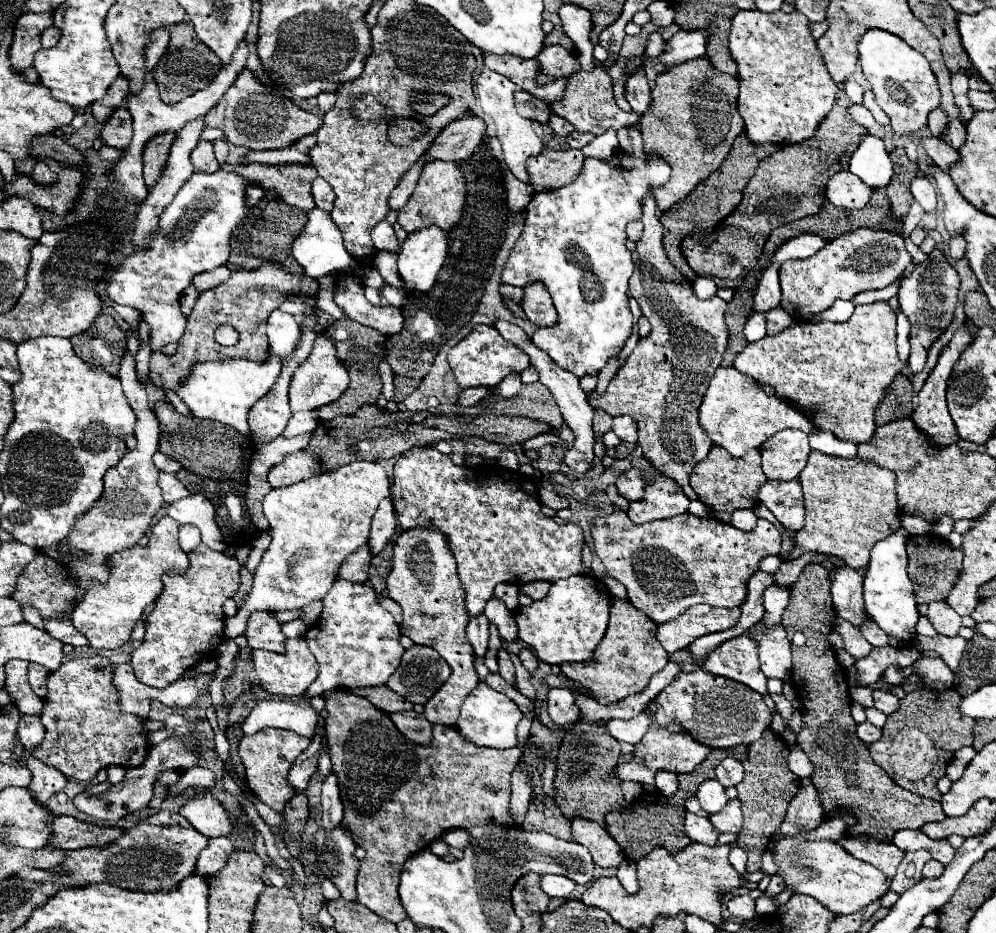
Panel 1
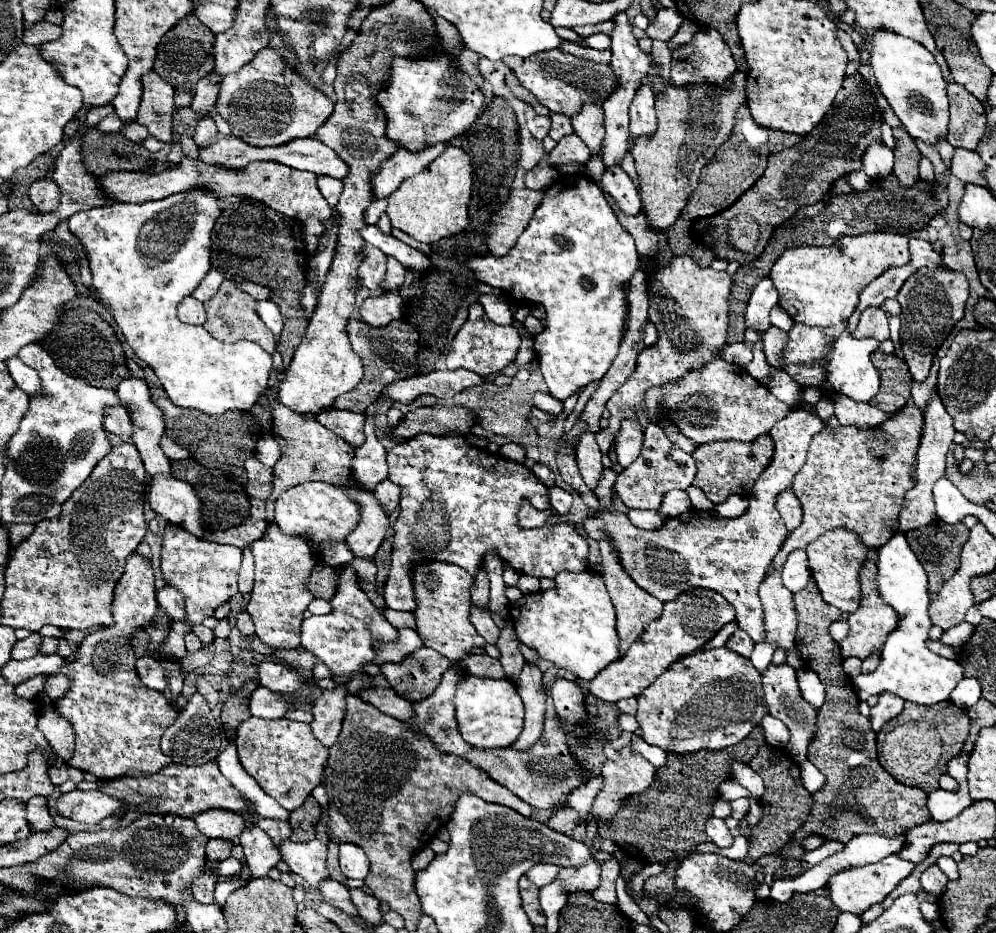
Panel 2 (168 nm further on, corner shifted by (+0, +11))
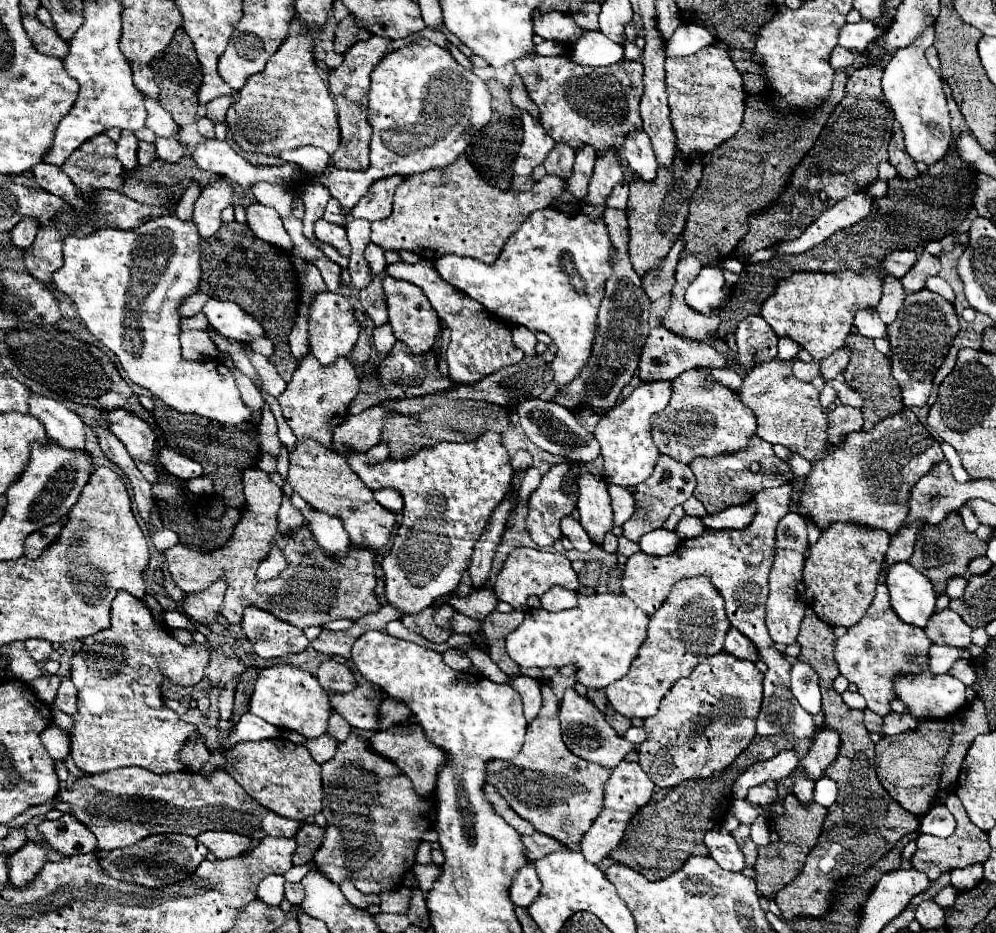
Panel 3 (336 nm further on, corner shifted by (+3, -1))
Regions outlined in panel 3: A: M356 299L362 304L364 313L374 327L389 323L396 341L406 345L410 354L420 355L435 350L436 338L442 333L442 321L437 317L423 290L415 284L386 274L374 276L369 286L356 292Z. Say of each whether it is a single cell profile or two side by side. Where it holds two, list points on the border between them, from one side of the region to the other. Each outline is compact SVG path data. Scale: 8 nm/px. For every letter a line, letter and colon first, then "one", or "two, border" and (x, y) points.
A: two, border (382, 275), (381, 289), (384, 294), (388, 322)

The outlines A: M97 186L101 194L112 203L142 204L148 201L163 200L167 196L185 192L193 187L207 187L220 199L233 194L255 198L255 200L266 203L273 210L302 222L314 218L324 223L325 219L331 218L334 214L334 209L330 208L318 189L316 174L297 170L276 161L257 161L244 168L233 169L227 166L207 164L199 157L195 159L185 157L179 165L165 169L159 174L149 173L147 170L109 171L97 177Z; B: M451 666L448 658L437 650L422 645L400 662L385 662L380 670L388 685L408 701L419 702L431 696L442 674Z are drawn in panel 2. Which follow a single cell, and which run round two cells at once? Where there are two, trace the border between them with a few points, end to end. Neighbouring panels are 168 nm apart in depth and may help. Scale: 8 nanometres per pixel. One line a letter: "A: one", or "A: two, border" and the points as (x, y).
A: one
B: one

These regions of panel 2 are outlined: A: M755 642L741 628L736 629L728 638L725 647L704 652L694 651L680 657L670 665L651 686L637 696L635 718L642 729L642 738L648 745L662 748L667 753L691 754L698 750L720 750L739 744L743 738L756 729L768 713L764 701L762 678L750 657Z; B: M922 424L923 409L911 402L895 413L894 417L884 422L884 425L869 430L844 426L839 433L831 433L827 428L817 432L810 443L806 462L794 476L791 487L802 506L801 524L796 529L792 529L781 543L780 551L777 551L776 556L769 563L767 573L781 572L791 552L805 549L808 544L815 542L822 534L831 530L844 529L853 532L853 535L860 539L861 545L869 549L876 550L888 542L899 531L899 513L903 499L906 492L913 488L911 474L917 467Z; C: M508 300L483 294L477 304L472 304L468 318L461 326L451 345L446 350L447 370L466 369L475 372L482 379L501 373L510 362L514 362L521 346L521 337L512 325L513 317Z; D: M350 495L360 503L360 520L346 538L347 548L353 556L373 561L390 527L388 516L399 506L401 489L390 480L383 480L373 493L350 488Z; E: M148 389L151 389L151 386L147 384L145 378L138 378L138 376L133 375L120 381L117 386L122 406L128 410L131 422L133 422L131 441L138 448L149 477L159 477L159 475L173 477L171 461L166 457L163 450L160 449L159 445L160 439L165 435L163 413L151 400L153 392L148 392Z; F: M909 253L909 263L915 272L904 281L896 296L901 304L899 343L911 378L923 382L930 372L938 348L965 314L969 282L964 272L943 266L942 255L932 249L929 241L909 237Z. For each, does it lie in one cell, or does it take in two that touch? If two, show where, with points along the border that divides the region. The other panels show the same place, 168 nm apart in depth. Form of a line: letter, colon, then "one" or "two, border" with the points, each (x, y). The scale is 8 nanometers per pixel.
A: two, border (725, 646), (732, 652), (748, 659)
B: one
C: two, border (479, 302), (488, 318), (500, 325), (511, 325)
D: two, border (373, 493), (372, 497), (376, 503), (388, 515)
E: one
F: two, border (942, 265), (938, 267), (923, 266), (915, 269)

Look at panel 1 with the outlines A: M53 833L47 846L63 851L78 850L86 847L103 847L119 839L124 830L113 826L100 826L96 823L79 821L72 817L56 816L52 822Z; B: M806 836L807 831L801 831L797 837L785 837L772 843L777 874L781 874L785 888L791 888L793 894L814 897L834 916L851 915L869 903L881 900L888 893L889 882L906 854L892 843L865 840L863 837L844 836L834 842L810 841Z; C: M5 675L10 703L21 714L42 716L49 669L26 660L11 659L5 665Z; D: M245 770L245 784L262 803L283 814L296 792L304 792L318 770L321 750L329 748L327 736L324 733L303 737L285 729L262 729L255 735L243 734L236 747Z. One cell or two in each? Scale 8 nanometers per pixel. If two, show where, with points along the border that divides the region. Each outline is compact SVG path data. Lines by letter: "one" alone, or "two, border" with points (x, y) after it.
A: one
B: two, border (836, 842), (853, 856), (873, 864), (889, 880)
C: two, border (29, 662), (26, 673), (29, 686), (43, 700)
D: two, border (311, 738), (309, 745), (293, 761), (287, 772), (287, 780), (297, 791)

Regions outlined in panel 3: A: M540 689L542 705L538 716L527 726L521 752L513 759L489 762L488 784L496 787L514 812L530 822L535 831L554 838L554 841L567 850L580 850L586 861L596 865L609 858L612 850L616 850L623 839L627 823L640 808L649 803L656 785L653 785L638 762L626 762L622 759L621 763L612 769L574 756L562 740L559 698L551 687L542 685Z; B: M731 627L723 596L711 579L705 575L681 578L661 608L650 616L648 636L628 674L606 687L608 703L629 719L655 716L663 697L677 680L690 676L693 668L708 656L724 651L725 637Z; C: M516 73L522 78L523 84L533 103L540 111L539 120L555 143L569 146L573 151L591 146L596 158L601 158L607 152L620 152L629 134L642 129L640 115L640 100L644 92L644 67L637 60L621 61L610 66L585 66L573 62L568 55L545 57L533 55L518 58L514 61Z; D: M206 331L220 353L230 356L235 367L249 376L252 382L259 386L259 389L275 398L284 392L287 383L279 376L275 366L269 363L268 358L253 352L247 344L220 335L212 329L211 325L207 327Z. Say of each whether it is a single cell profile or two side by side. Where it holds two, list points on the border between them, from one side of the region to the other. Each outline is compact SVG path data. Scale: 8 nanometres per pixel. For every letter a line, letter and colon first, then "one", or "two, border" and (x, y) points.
A: two, border (612, 769), (605, 782), (603, 808), (580, 839), (579, 849)
B: one
C: one
D: two, border (243, 344), (242, 347), (257, 375), (259, 385)

